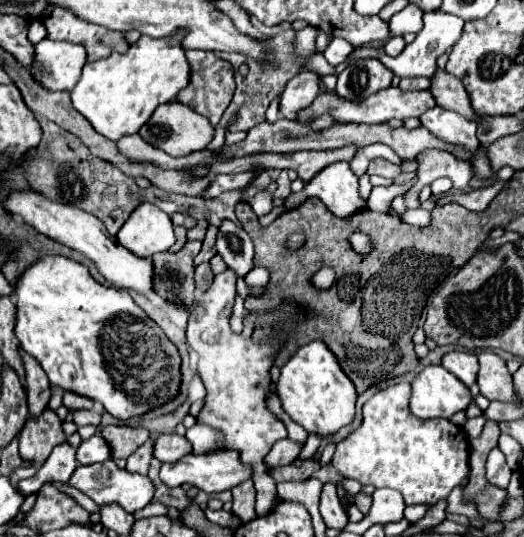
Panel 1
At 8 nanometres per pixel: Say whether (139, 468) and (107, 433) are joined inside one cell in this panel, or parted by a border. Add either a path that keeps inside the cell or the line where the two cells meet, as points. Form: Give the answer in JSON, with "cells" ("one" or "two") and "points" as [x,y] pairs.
{"cells":"two","points":[[127,459],[130,454],[135,453],[151,437]]}

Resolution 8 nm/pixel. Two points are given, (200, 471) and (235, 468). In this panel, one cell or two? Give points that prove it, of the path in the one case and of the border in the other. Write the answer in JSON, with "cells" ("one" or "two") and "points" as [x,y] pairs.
{"cells":"one","points":[[217,467]]}

